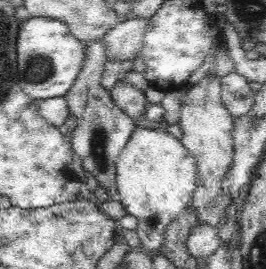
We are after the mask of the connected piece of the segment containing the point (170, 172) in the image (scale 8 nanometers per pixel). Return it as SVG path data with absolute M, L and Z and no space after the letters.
M135 128L116 161L116 182L125 211L137 219L135 232L147 249L158 250L168 225L189 205L197 185L193 155L166 130Z

